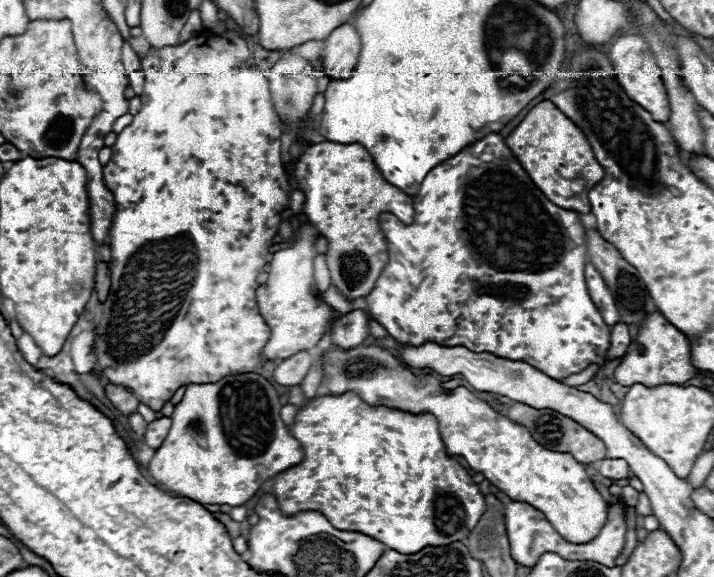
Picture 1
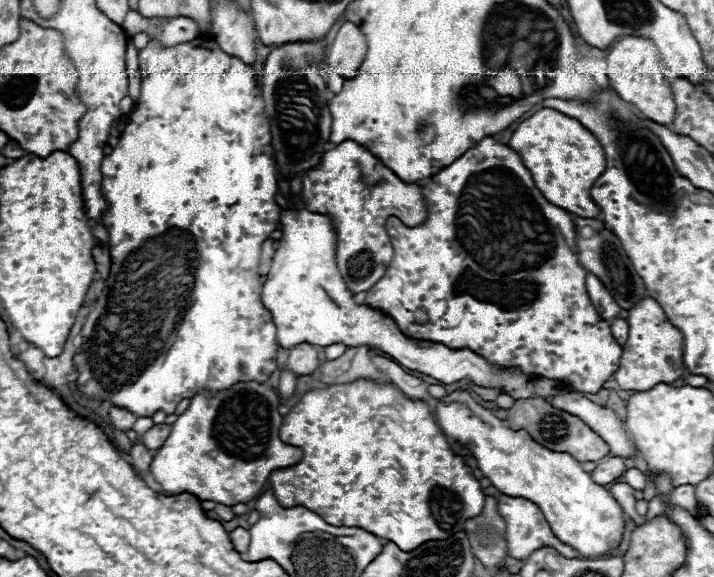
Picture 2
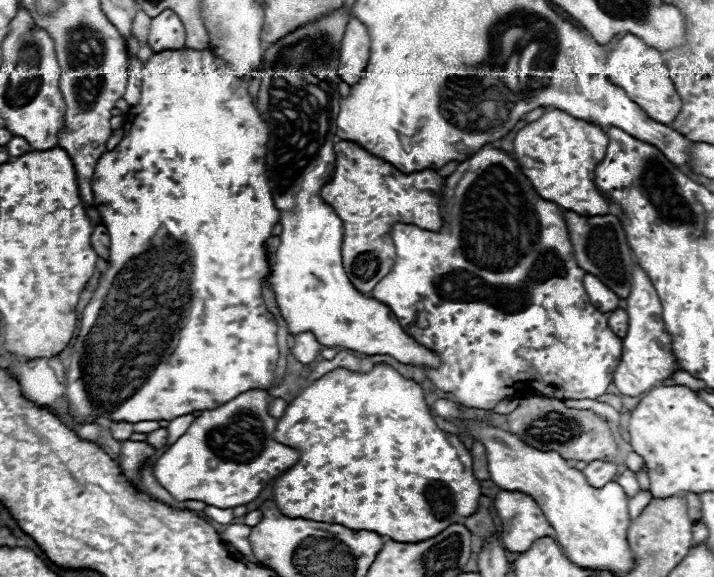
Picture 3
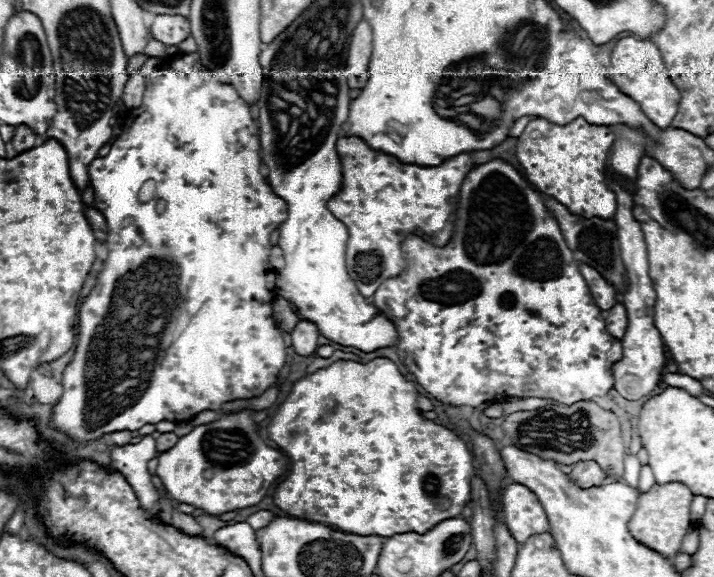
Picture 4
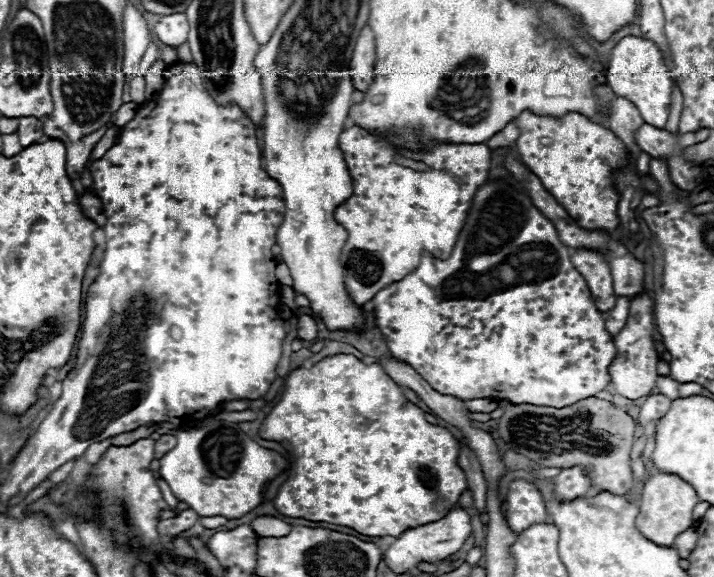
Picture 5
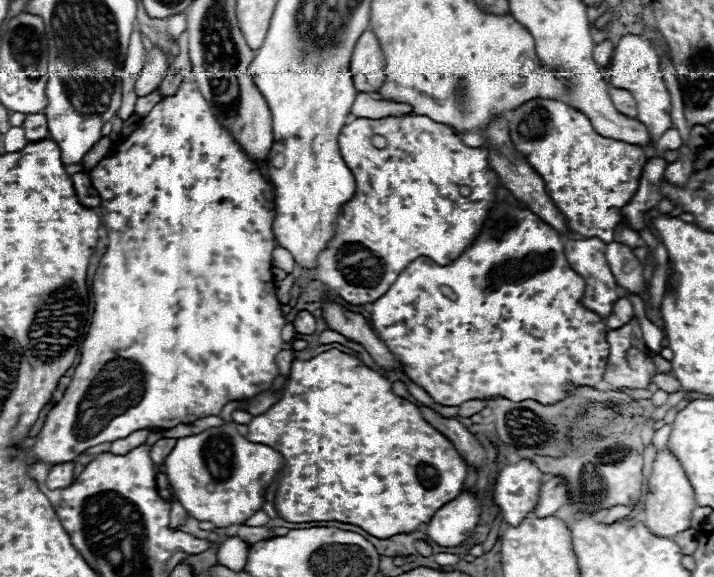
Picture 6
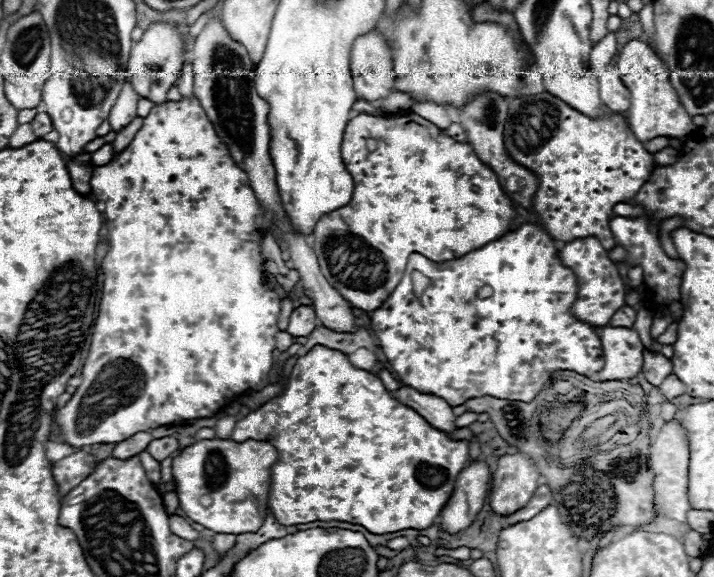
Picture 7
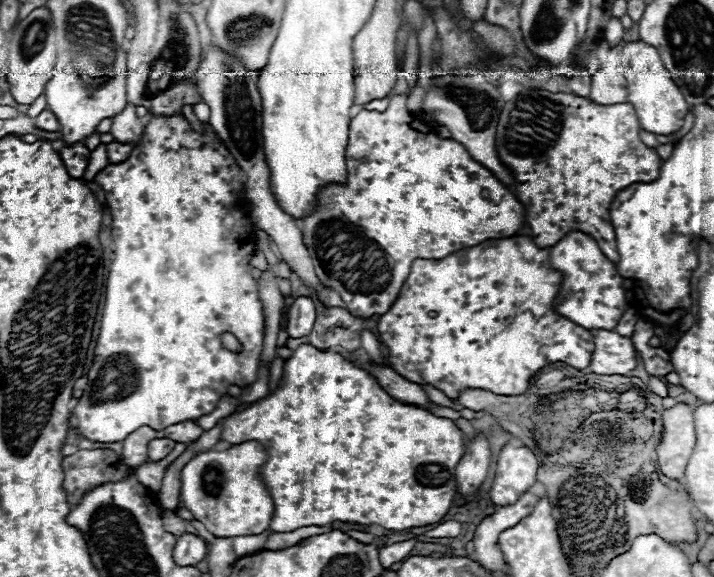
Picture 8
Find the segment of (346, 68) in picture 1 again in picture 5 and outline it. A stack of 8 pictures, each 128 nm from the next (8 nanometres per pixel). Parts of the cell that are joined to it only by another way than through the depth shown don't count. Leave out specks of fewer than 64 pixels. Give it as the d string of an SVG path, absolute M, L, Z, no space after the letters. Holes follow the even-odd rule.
M364 26L354 46L354 54L350 60L350 78L356 90L366 92L374 80L374 64L376 64L376 44L374 32Z

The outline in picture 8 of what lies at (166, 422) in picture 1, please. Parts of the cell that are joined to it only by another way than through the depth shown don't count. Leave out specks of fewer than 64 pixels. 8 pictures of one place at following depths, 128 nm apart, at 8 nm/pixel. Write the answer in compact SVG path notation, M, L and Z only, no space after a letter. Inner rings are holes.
M154 438L150 444L148 444L148 458L150 460L162 460L164 456L168 456L174 448L174 440L170 438Z

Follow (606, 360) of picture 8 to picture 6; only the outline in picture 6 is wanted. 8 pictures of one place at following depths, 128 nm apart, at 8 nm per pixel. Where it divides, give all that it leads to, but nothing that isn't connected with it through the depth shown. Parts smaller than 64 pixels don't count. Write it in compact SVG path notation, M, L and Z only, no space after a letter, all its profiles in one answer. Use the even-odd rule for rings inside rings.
M632 318L622 328L608 332L606 340L610 344L610 356L604 380L614 388L648 388L656 374L656 366L642 340L640 320Z

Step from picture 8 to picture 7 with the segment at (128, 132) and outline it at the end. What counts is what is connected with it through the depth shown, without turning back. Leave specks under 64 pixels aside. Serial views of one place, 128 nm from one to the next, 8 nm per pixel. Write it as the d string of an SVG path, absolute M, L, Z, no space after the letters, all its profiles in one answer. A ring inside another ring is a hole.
M130 80L124 82L122 90L120 90L120 98L116 100L116 106L112 108L112 114L108 116L108 122L112 126L112 130L122 130L126 124L130 124L136 118L136 104L138 104L140 96L132 90Z

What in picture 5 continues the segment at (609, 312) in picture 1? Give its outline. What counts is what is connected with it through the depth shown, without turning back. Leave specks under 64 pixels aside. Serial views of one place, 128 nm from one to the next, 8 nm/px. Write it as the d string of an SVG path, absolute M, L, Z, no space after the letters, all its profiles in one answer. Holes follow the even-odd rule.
M576 250L572 254L572 264L574 268L584 276L594 304L600 312L608 312L616 304L616 294L612 288L612 274L608 262L602 258L602 254L592 252L592 250Z

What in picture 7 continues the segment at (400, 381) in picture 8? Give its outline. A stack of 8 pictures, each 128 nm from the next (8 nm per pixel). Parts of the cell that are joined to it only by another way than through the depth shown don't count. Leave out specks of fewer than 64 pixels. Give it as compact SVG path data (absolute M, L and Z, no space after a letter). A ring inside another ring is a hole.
M402 386L400 390L392 392L392 396L396 400L400 400L404 406L410 406L412 410L416 410L428 424L432 424L434 428L446 432L446 434L454 434L456 430L456 416L452 414L452 406L448 406L442 398L430 396L430 394L422 394L410 386Z

